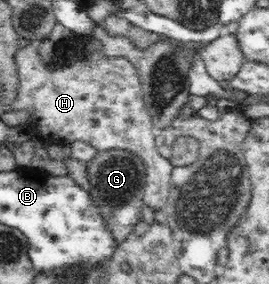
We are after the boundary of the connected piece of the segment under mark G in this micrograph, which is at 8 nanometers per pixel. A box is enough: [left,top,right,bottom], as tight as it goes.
[86,149,146,245]

